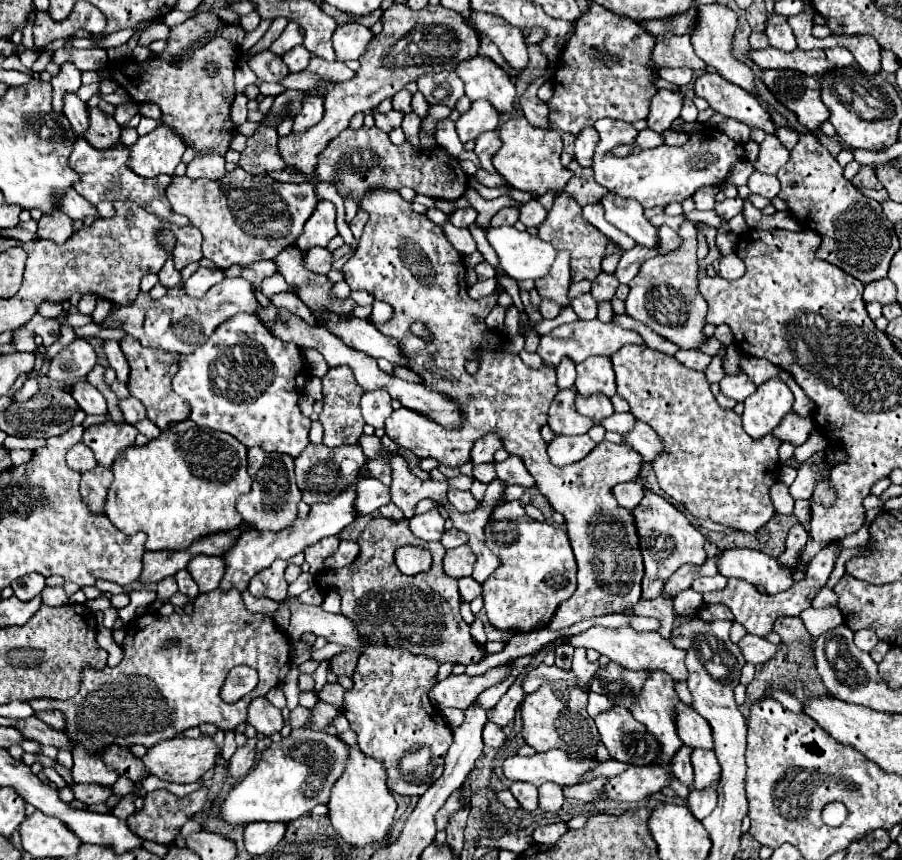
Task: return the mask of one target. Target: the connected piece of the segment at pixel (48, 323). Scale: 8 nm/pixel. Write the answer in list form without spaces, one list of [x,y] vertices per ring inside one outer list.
[[[35,314],[35,318],[31,318],[21,328],[27,328],[27,330],[39,334],[43,338],[43,344],[45,346],[51,346],[53,342],[59,340],[59,324],[55,320],[51,320],[51,318],[43,318],[39,314]]]

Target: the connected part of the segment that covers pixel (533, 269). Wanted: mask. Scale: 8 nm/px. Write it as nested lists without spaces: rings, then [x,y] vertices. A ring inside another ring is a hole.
[[[499,226],[487,232],[487,240],[499,256],[503,272],[517,282],[543,278],[555,260],[557,250],[539,236],[519,232],[513,226]]]

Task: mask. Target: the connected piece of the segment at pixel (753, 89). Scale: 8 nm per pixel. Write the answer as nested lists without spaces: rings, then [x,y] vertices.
[[[715,2],[715,4],[703,4],[703,6],[699,6],[699,8],[697,8],[697,20],[695,20],[695,26],[693,26],[693,30],[691,30],[691,44],[693,44],[693,48],[695,48],[695,54],[697,54],[705,64],[713,66],[725,80],[729,80],[729,82],[741,86],[745,92],[749,92],[751,96],[755,96],[757,102],[763,106],[763,110],[771,116],[771,120],[773,120],[777,126],[783,126],[783,128],[789,130],[789,128],[791,128],[789,122],[787,122],[781,114],[777,114],[777,112],[771,108],[771,104],[767,104],[767,102],[761,98],[761,94],[757,92],[755,72],[751,70],[751,66],[735,58],[735,54],[733,54],[733,52],[735,52],[735,48],[733,48],[735,28],[737,28],[737,14],[735,14],[731,8],[727,8],[727,6],[723,6],[723,4],[717,4],[717,2]]]

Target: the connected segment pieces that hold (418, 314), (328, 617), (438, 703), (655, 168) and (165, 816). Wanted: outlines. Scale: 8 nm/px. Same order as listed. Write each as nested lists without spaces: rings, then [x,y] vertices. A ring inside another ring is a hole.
[[[373,190],[369,198],[365,198],[361,208],[369,212],[369,222],[363,228],[363,236],[359,238],[359,246],[355,254],[343,266],[345,282],[353,290],[367,290],[369,294],[375,296],[375,300],[385,300],[387,304],[393,306],[393,320],[383,324],[381,332],[399,342],[401,354],[407,358],[409,370],[419,374],[423,384],[429,390],[435,390],[443,396],[453,398],[461,410],[461,426],[447,430],[445,426],[437,424],[425,414],[419,414],[411,408],[399,408],[385,422],[387,436],[399,446],[409,448],[419,458],[431,456],[439,464],[453,468],[453,466],[463,466],[465,462],[469,462],[469,450],[477,438],[485,434],[497,434],[503,442],[503,448],[509,454],[523,458],[529,474],[535,478],[535,486],[551,502],[551,506],[565,516],[569,542],[573,546],[575,560],[579,566],[575,594],[567,602],[563,602],[563,606],[559,606],[559,610],[555,612],[555,618],[549,622],[547,628],[553,632],[559,632],[581,620],[629,612],[641,600],[643,560],[639,554],[639,538],[635,534],[631,510],[625,510],[617,504],[617,500],[611,494],[611,488],[619,482],[635,480],[641,470],[643,456],[637,454],[629,444],[611,444],[603,440],[581,462],[575,462],[573,466],[563,466],[563,468],[553,466],[547,456],[547,442],[541,438],[541,428],[547,422],[547,410],[559,390],[555,384],[555,370],[547,366],[539,370],[527,368],[517,354],[505,352],[504,337],[497,331],[487,328],[485,316],[497,304],[495,302],[497,292],[479,300],[473,300],[467,294],[463,256],[447,240],[443,228],[433,224],[425,214],[413,212],[411,204],[405,202],[399,196],[399,192]],[[417,320],[421,320],[425,328],[431,332],[431,340],[423,340],[411,332],[411,326]],[[475,356],[479,358],[479,370],[475,374],[469,374],[467,362]]]
[[[297,596],[289,598],[289,636],[299,640],[301,634],[313,632],[315,636],[323,636],[327,642],[335,642],[341,646],[357,648],[361,646],[359,632],[355,630],[353,622],[349,622],[343,614],[329,614],[321,606],[309,606],[299,602]]]
[[[503,664],[497,668],[487,670],[483,676],[449,676],[443,682],[435,684],[429,692],[431,704],[435,708],[461,708],[465,710],[475,698],[487,690],[489,686],[495,686],[503,682],[511,674],[511,664]]]
[[[705,128],[691,132],[689,140],[683,146],[661,144],[627,158],[611,156],[599,146],[593,158],[593,172],[595,180],[609,192],[621,198],[633,198],[643,208],[653,208],[667,206],[671,202],[683,202],[703,186],[721,186],[731,164],[739,162],[739,158],[743,158],[743,144],[731,140],[717,128]]]
[[[203,786],[195,792],[191,792],[189,796],[175,796],[171,794],[169,790],[155,790],[155,792],[149,792],[143,800],[143,808],[133,812],[129,818],[127,818],[127,826],[139,834],[143,840],[153,840],[153,842],[159,842],[159,844],[173,844],[175,842],[175,836],[179,834],[181,826],[197,812],[197,810],[203,810],[205,802],[207,802],[207,794],[209,790]]]

